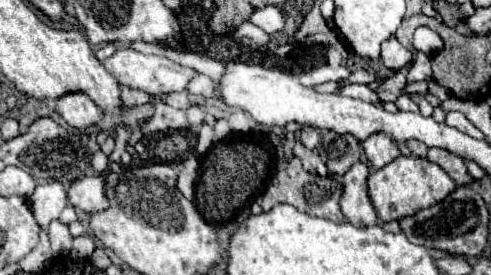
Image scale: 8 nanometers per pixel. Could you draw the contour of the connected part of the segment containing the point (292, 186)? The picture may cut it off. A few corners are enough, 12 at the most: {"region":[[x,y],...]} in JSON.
{"region":[[287,162],[267,184],[261,208],[287,202],[343,222],[343,186]]}

